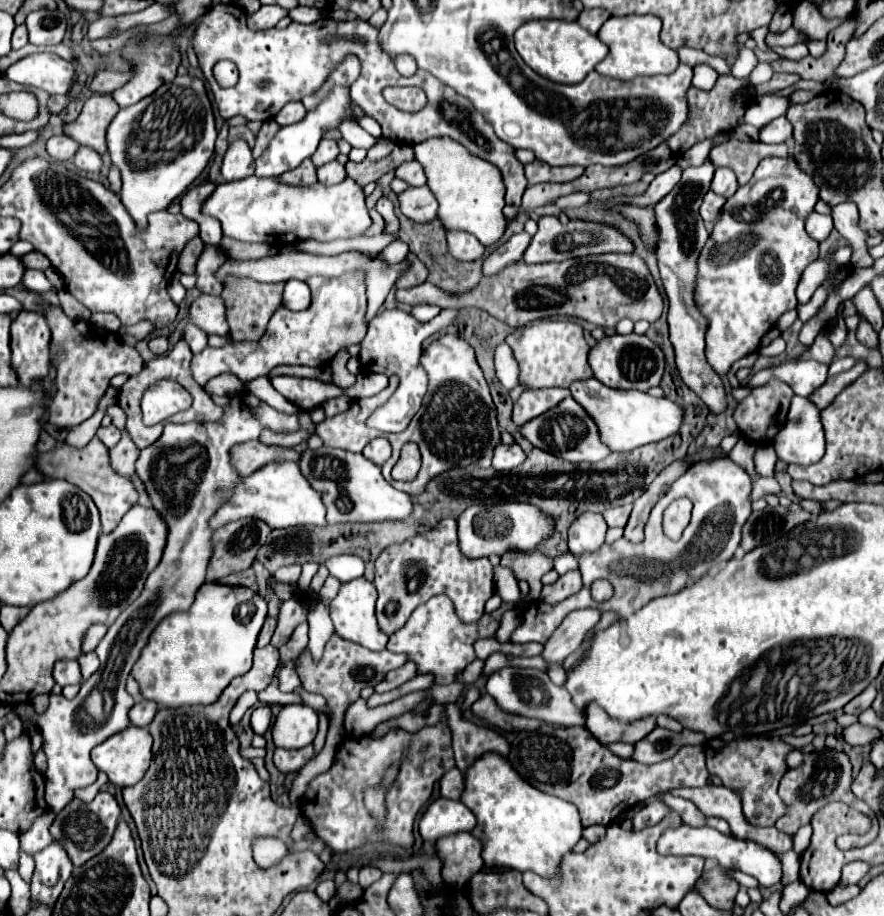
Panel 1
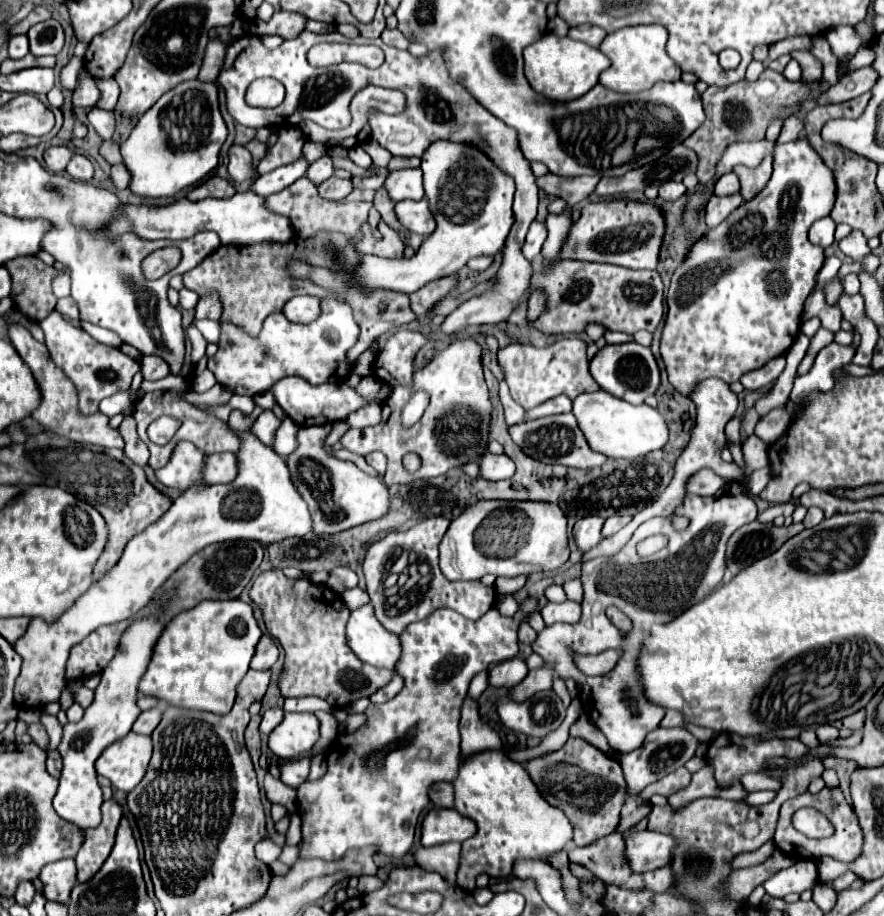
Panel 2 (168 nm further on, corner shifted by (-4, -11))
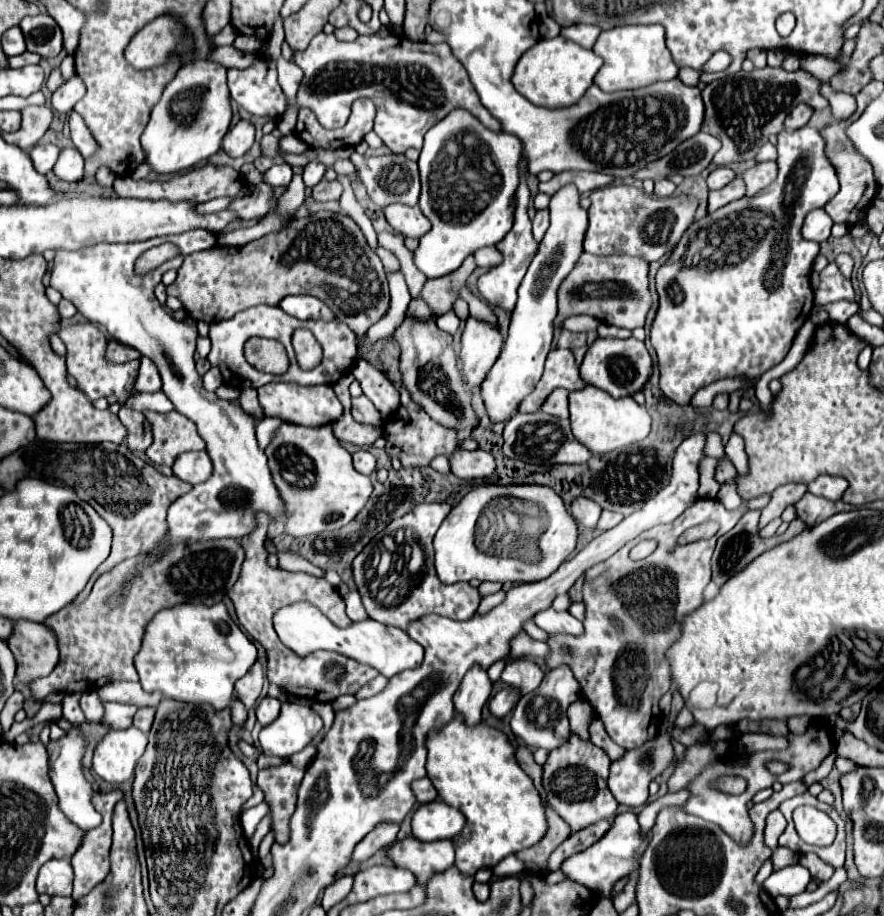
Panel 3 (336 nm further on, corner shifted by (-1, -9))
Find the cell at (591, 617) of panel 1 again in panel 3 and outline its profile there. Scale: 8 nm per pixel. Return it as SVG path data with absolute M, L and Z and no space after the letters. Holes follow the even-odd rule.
M501 690L501 692L497 692L491 700L489 700L489 710L495 714L495 716L499 716L499 718L503 718L505 714L509 714L511 712L511 708L517 704L517 700L521 698L521 692L519 690Z

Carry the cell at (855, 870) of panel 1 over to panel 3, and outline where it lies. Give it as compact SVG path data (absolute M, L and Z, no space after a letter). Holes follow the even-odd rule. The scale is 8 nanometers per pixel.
M805 854L805 856L801 856L799 864L803 864L817 882L829 880L833 876L833 872L835 872L835 868L831 864L825 864L817 854Z

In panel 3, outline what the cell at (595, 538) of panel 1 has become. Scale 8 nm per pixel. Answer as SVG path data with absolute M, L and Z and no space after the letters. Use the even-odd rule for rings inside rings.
M577 498L571 504L571 514L577 520L577 524L581 524L585 528L595 528L595 524L601 516L601 506L589 498Z

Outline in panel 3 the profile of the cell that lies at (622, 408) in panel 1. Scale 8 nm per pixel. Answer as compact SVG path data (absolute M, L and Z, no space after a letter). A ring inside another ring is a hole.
M587 386L579 392L571 392L569 412L571 412L571 428L575 438L583 446L587 446L593 454L603 454L615 448L635 444L639 440L645 440L651 432L651 414L645 410L645 406L639 406L631 396L613 398L595 386Z

